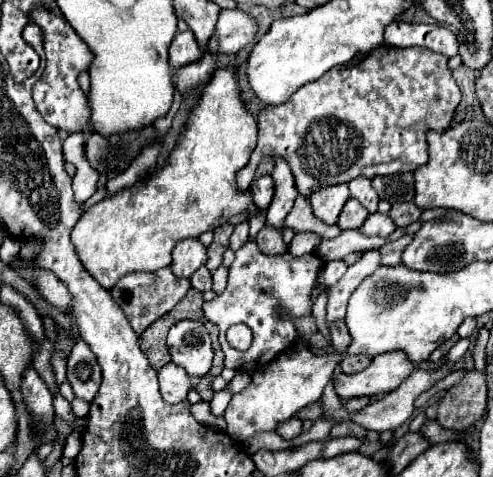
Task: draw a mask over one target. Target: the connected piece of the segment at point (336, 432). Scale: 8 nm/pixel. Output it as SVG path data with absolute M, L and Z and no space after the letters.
M349 420L339 422L331 428L331 436L333 438L341 438L341 436L357 436L357 438L365 438L365 428L361 428L359 424L353 424Z

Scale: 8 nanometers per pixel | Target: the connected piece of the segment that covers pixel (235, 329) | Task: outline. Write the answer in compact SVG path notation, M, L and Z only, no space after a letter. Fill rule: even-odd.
M233 324L227 330L227 342L235 350L247 350L253 342L253 332L251 328L247 328L247 324Z

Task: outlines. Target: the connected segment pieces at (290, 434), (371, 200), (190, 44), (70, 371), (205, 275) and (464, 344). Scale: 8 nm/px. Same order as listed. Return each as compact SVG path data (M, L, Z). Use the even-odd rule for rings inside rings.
M291 418L291 420L287 420L287 422L283 422L281 426L279 426L279 432L277 432L281 438L285 438L285 440L293 440L295 436L299 436L301 434L301 420L299 418Z
M357 176L355 180L349 182L349 190L351 190L351 198L359 200L371 214L377 212L377 204L379 204L379 196L371 186L371 180L365 176Z
M187 30L173 38L169 46L169 64L171 68L177 68L179 64L191 64L191 60L199 60L201 54L203 50L197 46L193 32Z
M77 338L77 344L67 358L67 380L71 382L75 396L85 402L91 402L99 390L101 368L81 338Z
M201 266L201 268L189 278L189 282L191 282L193 288L205 292L205 290L211 290L212 288L212 275L209 274L209 270L207 270L205 266Z
M461 338L451 350L449 350L449 354L447 354L447 360L451 360L451 362L455 362L455 360L461 360L461 356L467 352L467 348L469 348L469 344L471 344L471 340L469 338Z

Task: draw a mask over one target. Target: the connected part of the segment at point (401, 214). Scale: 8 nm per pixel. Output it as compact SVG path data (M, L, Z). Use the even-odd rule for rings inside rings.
M403 202L403 204L393 204L391 206L391 220L397 224L397 226L407 226L411 222L415 222L419 216L423 214L421 208L417 208L413 202Z

